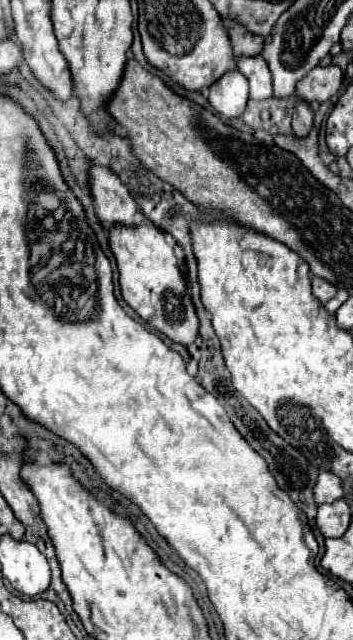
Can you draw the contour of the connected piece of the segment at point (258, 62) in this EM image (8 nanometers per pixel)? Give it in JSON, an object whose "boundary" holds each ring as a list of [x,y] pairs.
{"boundary":[[[262,56],[256,58],[238,58],[238,70],[250,82],[250,98],[252,100],[270,100],[272,98],[272,76],[268,72],[268,64]]]}

